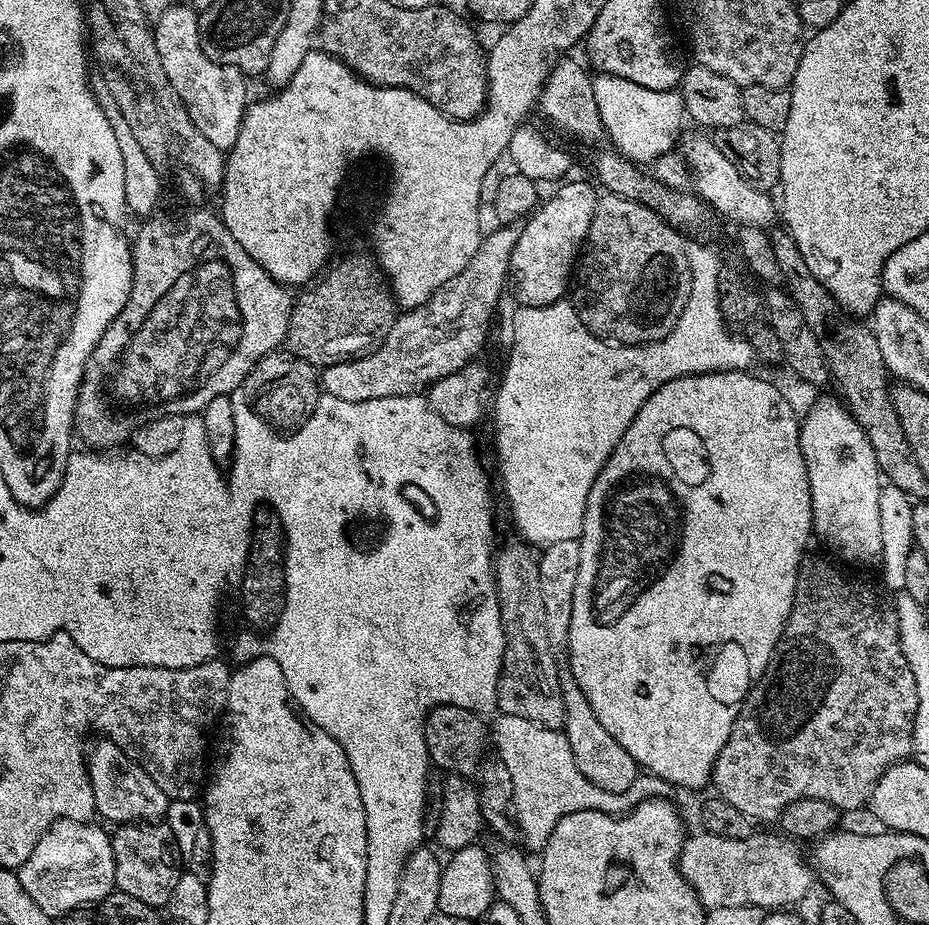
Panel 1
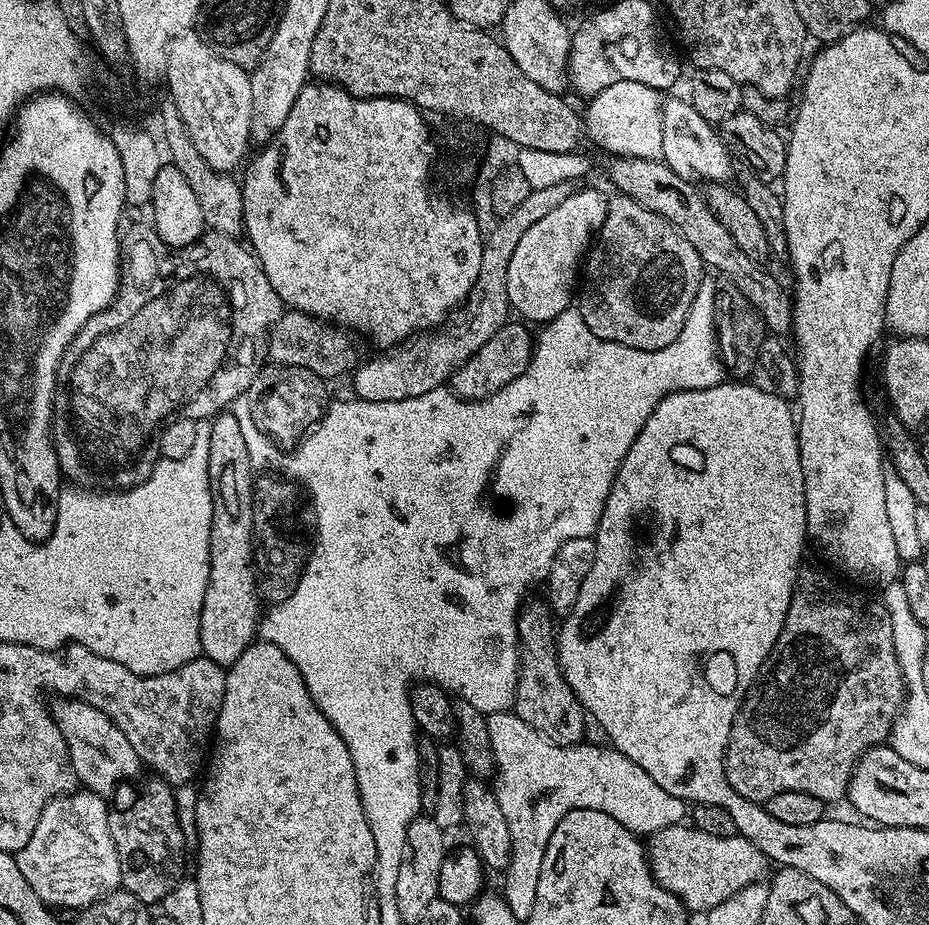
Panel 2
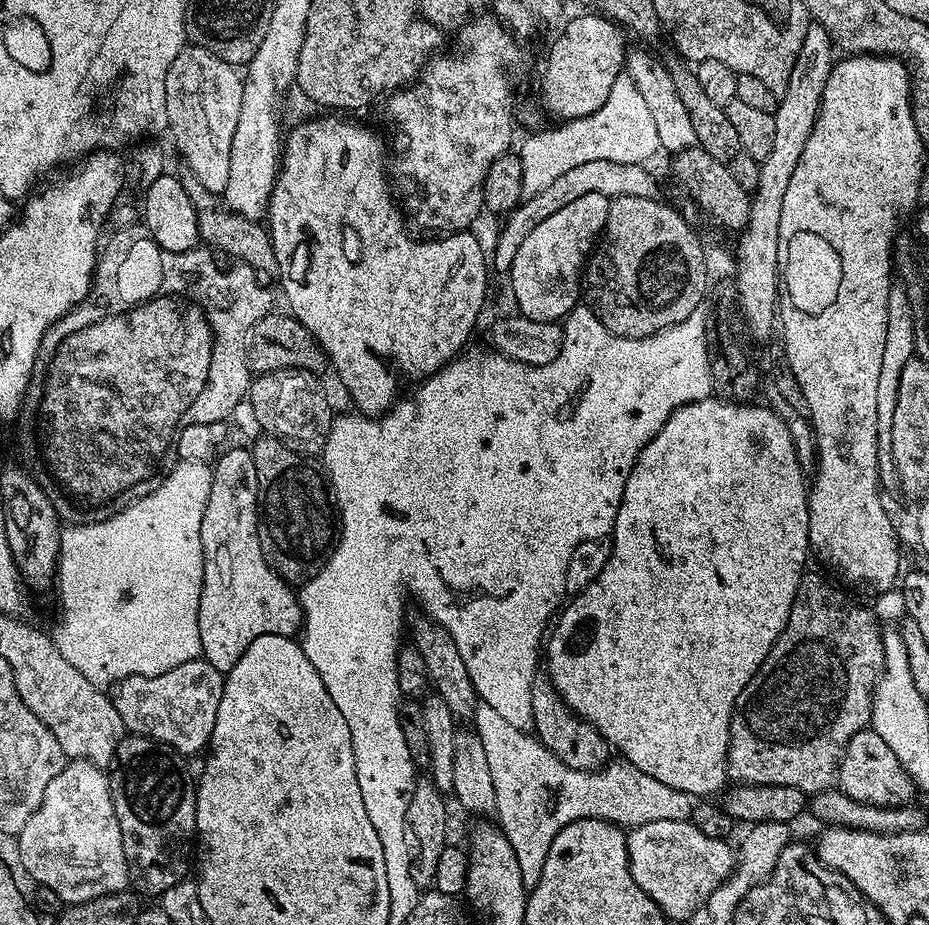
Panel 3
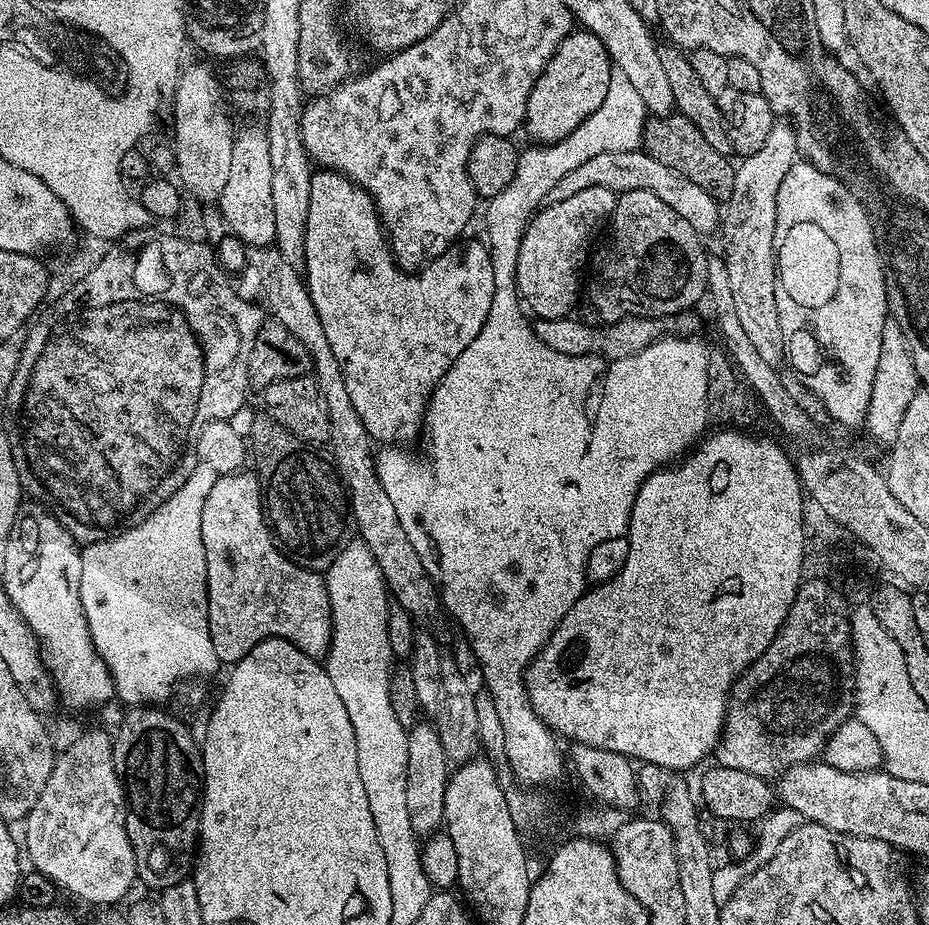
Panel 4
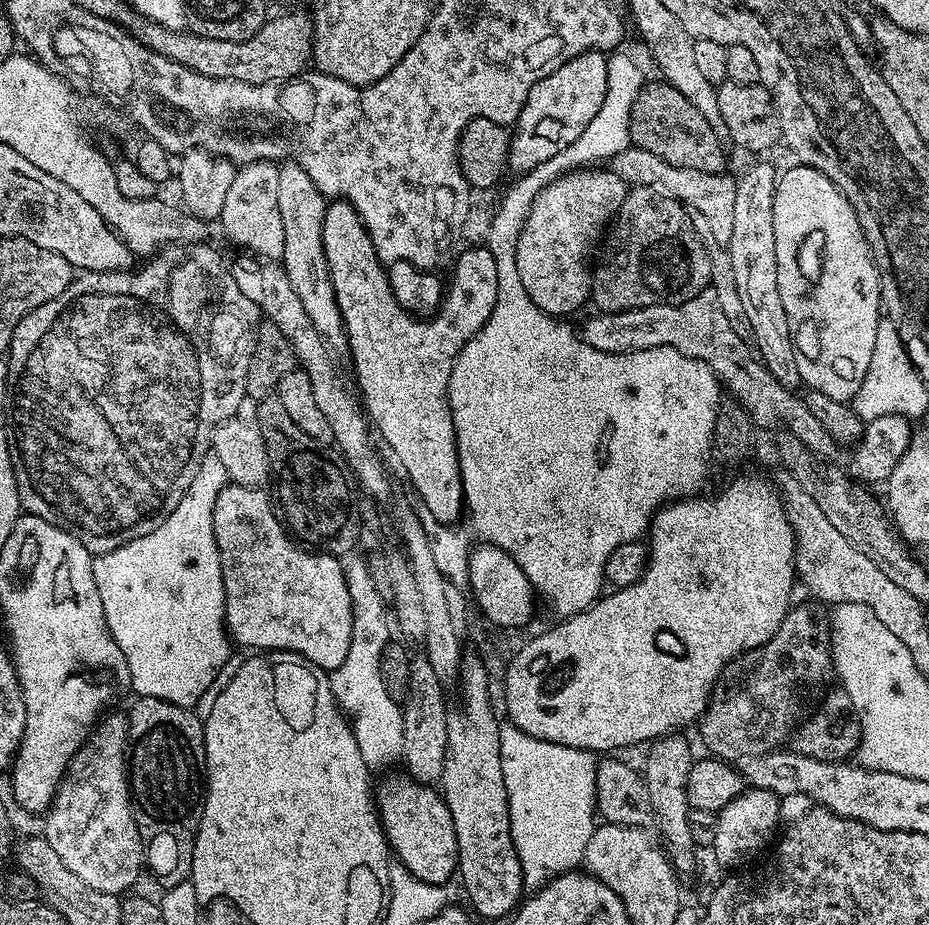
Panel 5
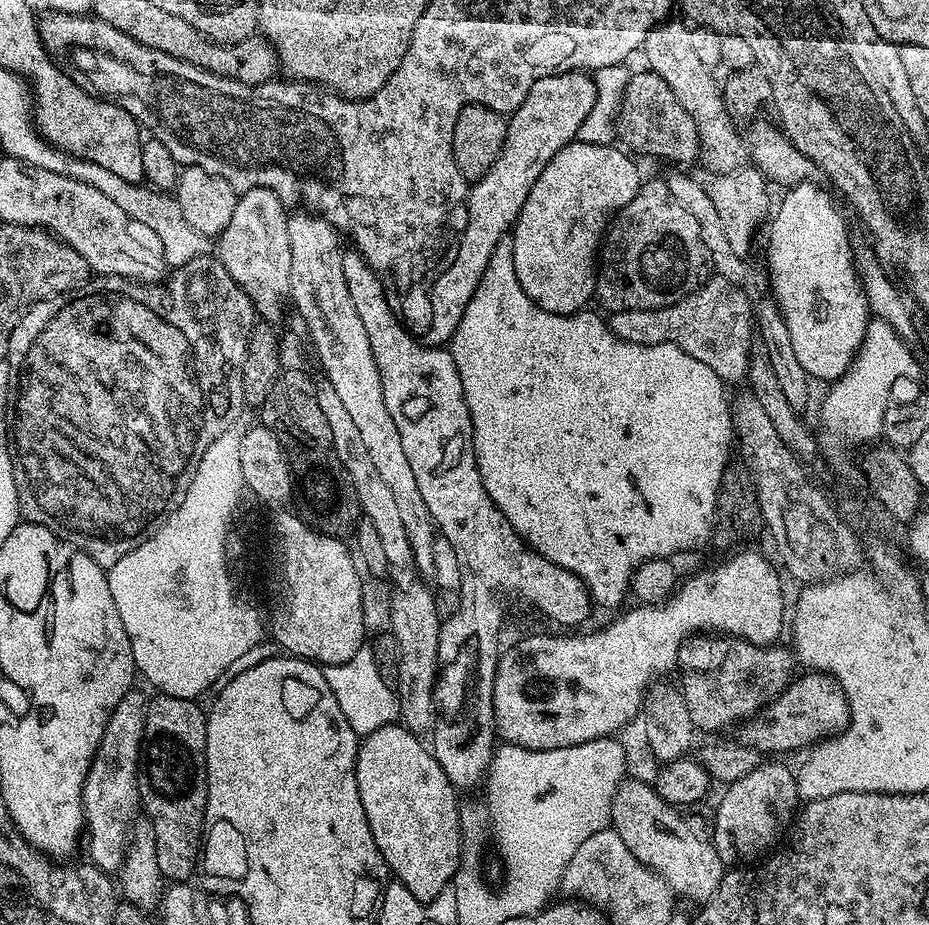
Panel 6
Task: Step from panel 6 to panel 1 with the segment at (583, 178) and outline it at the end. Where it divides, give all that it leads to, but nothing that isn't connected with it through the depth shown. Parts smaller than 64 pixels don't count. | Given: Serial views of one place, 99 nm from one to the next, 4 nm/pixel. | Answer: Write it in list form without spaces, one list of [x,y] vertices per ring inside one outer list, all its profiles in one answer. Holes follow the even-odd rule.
[[[571,180],[564,182],[569,184],[561,183],[561,188],[523,221],[520,237],[514,246],[514,254],[510,254],[508,263],[510,296],[512,292],[517,305],[525,308],[550,306],[565,299],[569,291],[570,281],[574,276],[574,265],[585,247],[590,222],[594,222],[598,199],[595,187],[592,189],[584,180]]]

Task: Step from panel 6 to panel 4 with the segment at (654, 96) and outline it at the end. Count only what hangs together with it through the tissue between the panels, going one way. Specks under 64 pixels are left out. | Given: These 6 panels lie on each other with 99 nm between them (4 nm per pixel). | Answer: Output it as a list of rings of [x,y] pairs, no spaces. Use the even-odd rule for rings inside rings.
[[[669,114],[667,116],[652,116],[644,125],[643,151],[649,152],[658,162],[666,162],[674,170],[678,170],[690,182],[698,182],[706,191],[724,202],[732,195],[736,170],[733,161],[727,156],[718,154],[710,142],[706,142],[702,130],[694,126],[688,116]]]

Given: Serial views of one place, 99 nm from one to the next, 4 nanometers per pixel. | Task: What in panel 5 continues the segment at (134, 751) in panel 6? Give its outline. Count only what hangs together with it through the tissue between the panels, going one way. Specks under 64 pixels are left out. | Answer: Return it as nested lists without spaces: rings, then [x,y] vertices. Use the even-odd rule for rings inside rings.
[[[123,711],[107,716],[89,732],[83,746],[68,761],[56,797],[43,817],[42,835],[54,846],[66,870],[74,870],[86,886],[120,896],[131,889],[128,887],[139,878],[146,861],[130,791],[130,764],[126,759],[130,748],[128,717]]]

